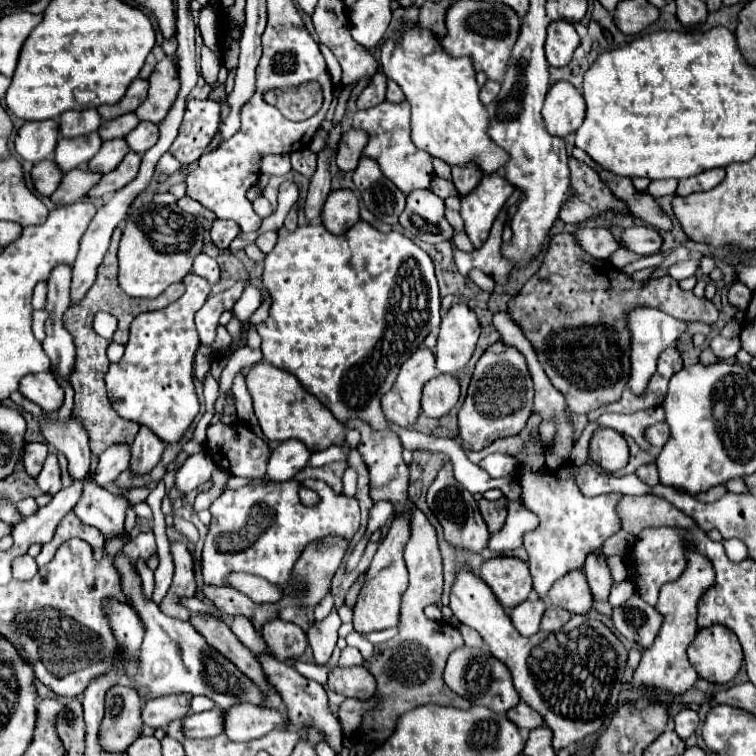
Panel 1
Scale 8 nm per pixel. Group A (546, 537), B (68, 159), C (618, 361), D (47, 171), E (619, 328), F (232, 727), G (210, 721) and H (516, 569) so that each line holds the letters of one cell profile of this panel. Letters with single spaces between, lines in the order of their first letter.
A
B
C E
D
F
G
H

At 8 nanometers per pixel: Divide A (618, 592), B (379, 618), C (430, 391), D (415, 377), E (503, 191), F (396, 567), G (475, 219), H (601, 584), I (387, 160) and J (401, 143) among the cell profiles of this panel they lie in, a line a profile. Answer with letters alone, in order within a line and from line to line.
A
B F
C
D
E G
H
I J

